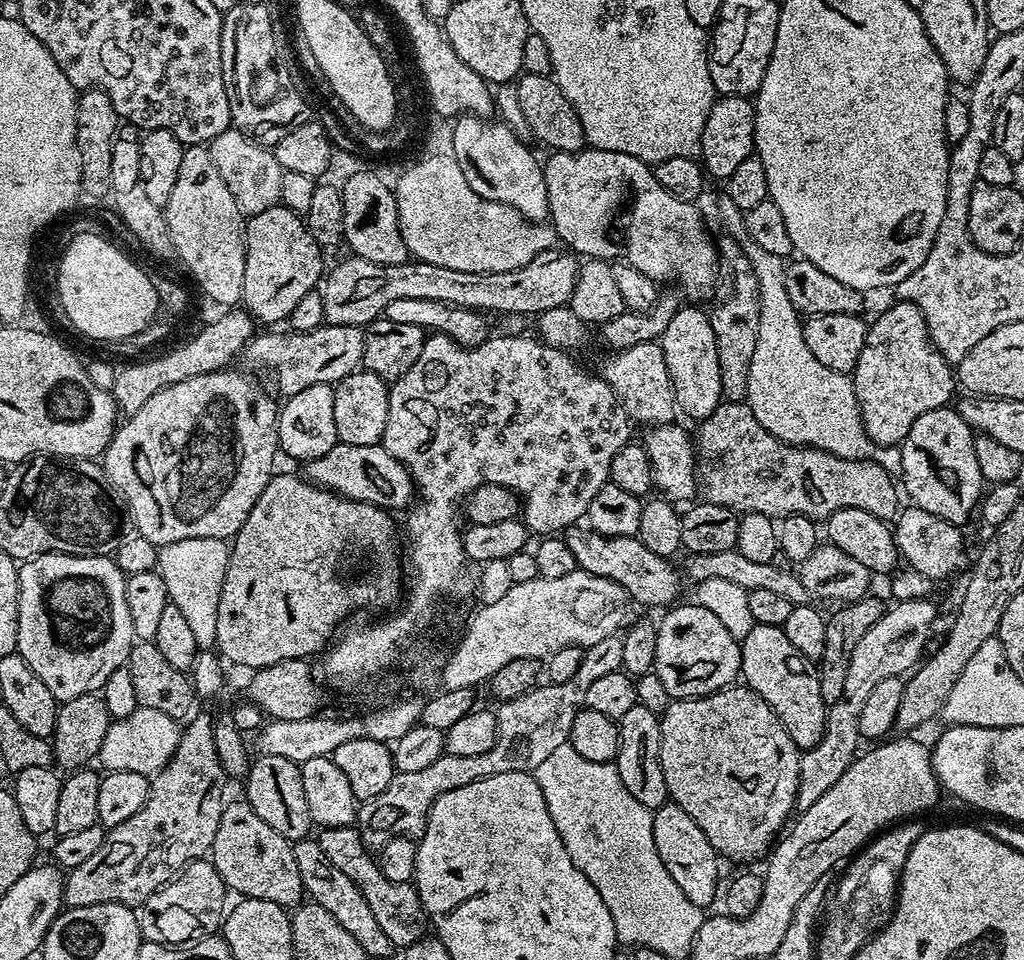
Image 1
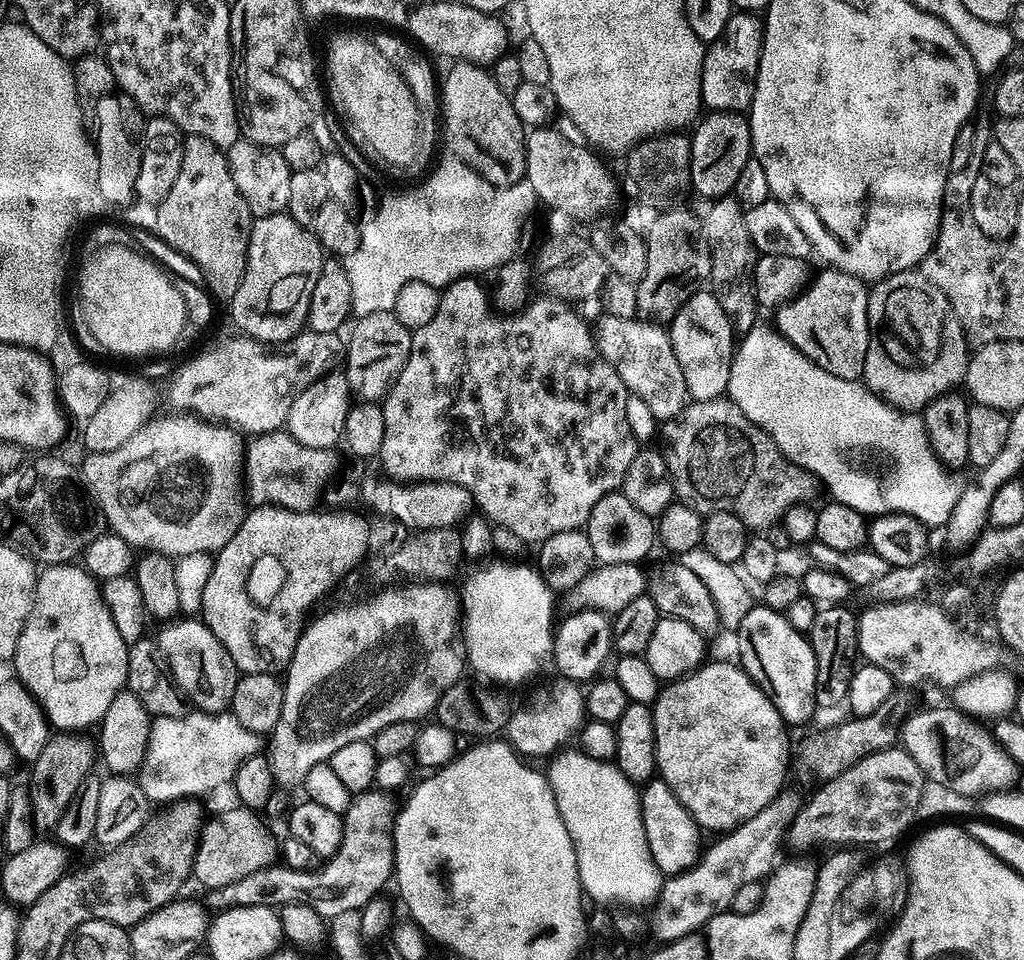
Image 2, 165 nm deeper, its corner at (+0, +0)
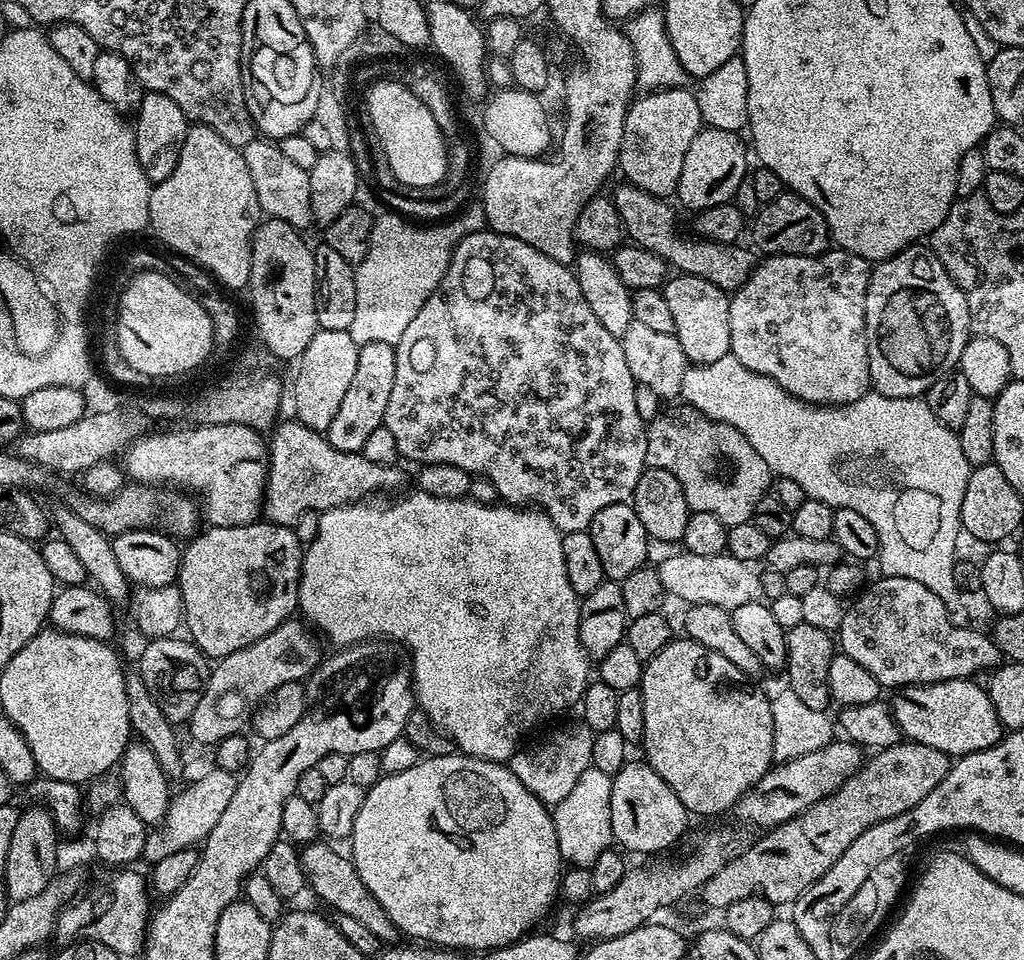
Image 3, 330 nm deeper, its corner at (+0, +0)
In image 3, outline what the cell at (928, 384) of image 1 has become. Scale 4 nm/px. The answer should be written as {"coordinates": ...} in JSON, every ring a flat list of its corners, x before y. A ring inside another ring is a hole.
{"coordinates":[[909,246,903,248,901,252,896,252,889,256,888,259,879,261,871,269,868,278,868,289,866,290,866,338,868,339,868,361,870,362,870,378,872,379,871,387,875,391,881,392,884,396,890,398,917,398,923,397,938,378,942,378,946,373,953,371,959,365,962,358,962,350,968,345,970,339,970,310,966,306,964,291,950,278,950,274,942,266,942,262,931,250,924,246]]}

